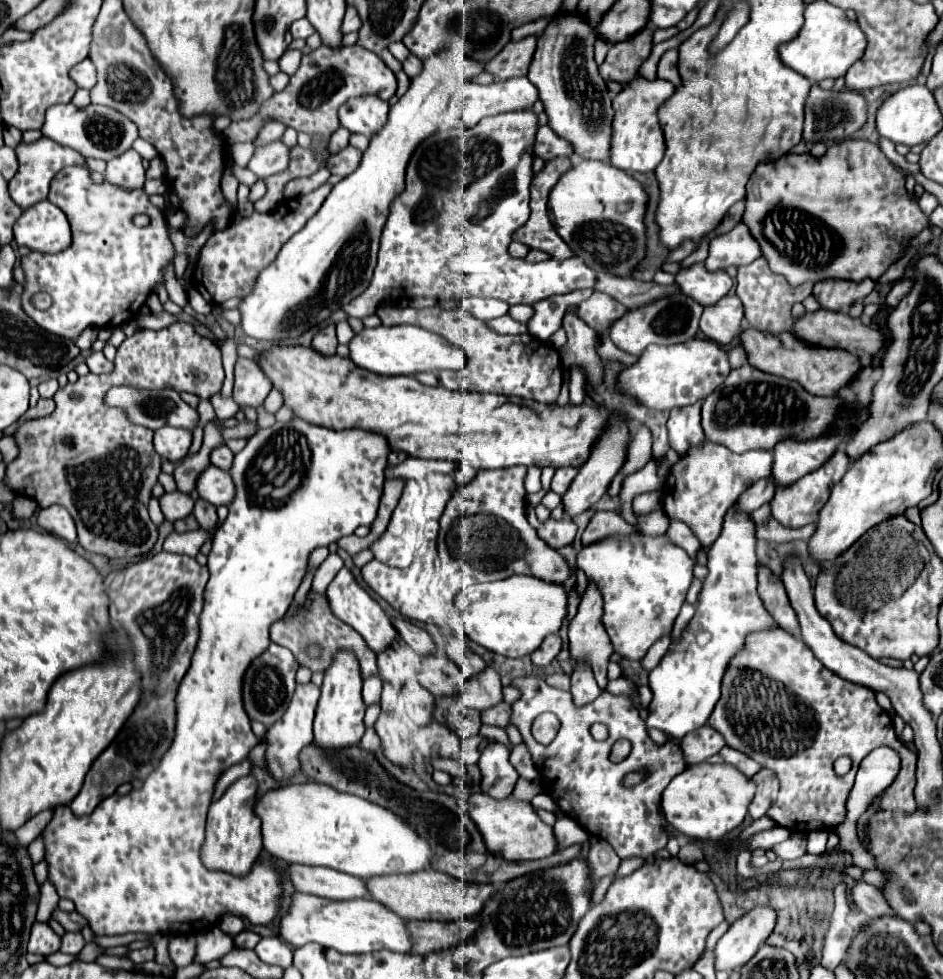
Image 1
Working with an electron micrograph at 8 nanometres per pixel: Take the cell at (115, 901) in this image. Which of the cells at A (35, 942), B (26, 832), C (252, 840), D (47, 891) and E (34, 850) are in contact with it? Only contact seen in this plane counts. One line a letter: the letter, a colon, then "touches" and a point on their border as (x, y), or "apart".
A: apart
B: touches (48, 822)
C: touches (214, 870)
D: touches (54, 888)
E: touches (43, 846)

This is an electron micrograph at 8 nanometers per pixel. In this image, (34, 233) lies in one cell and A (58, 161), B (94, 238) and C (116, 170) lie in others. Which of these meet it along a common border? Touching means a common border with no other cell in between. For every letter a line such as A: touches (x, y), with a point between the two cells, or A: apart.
A: touches (35, 203)
B: touches (69, 226)
C: apart

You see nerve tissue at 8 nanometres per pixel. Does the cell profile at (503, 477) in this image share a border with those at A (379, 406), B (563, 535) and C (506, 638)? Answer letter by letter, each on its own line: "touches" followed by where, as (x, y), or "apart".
A: touches (503, 468)
B: touches (537, 533)
C: touches (508, 577)

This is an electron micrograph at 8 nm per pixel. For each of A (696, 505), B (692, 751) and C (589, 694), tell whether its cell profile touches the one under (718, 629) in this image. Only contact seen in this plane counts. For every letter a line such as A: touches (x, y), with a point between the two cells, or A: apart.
A: touches (721, 528)
B: touches (692, 731)
C: apart

